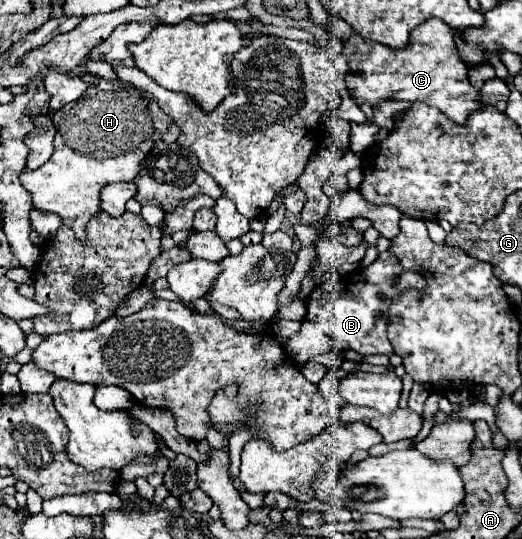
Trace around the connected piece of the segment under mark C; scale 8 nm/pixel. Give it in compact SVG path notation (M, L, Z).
M427 19L423 27L417 27L411 33L409 45L405 49L391 51L387 51L385 45L351 35L351 39L343 43L343 55L349 65L349 73L345 77L349 97L357 105L369 103L371 107L383 101L421 101L435 105L451 121L463 125L467 121L467 113L477 107L481 97L479 91L469 83L469 67L459 59L457 47L453 43L455 33L457 31L447 27L447 23L441 19Z

